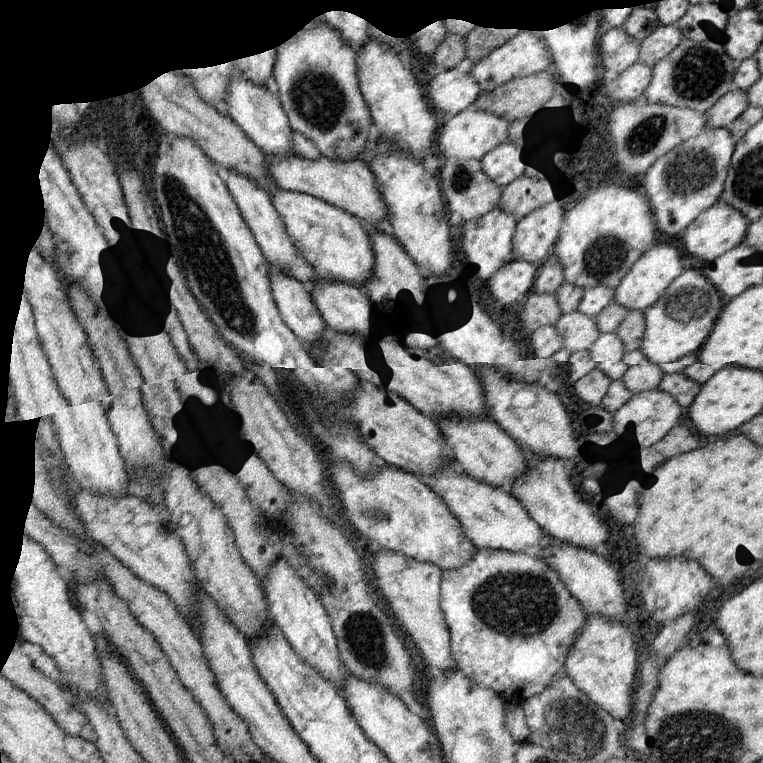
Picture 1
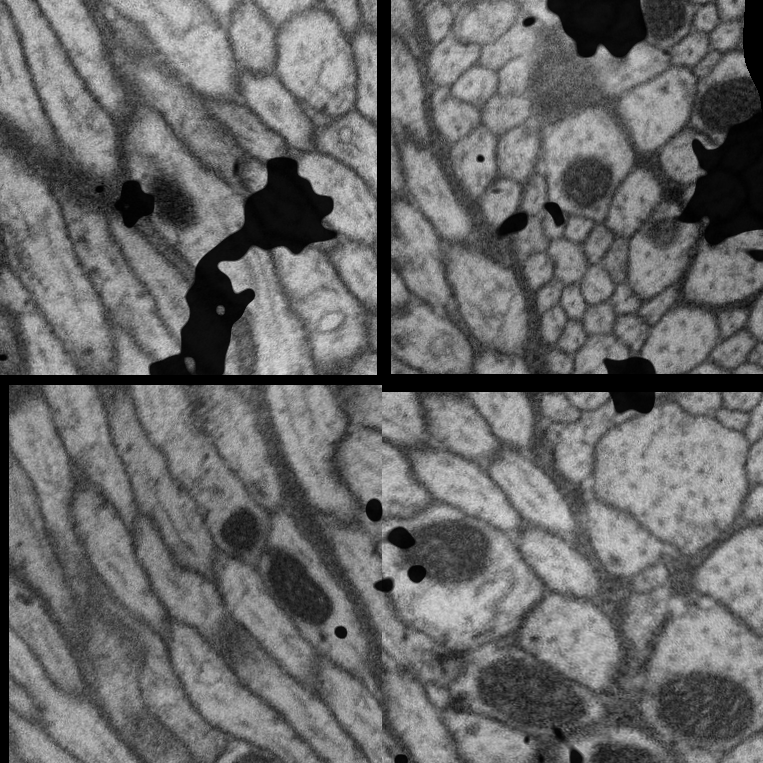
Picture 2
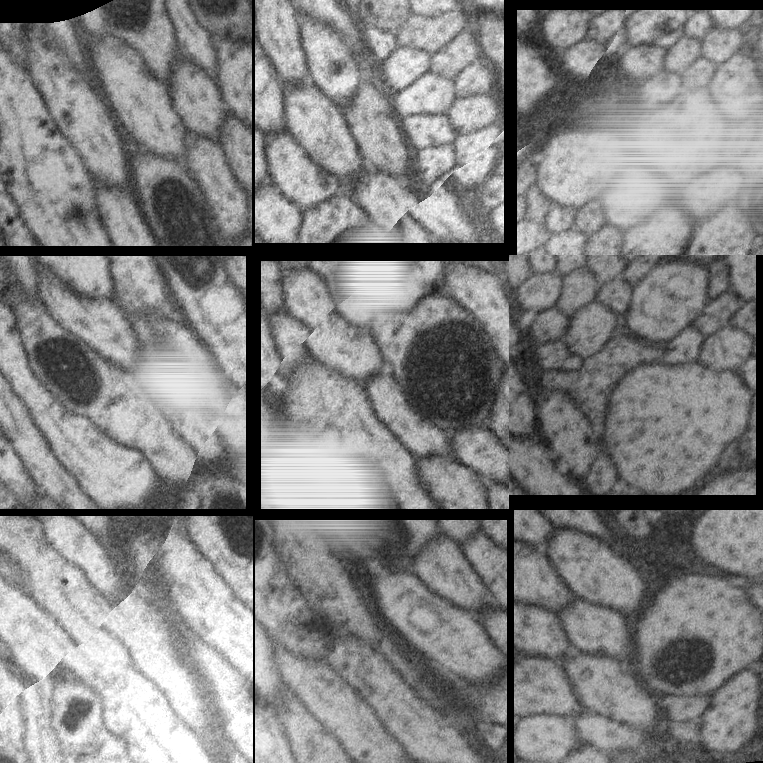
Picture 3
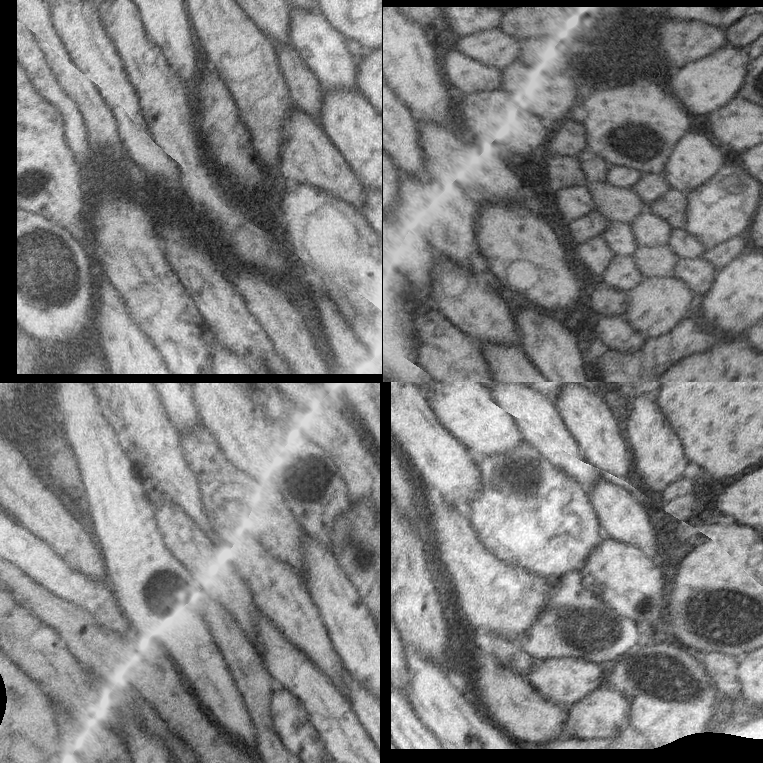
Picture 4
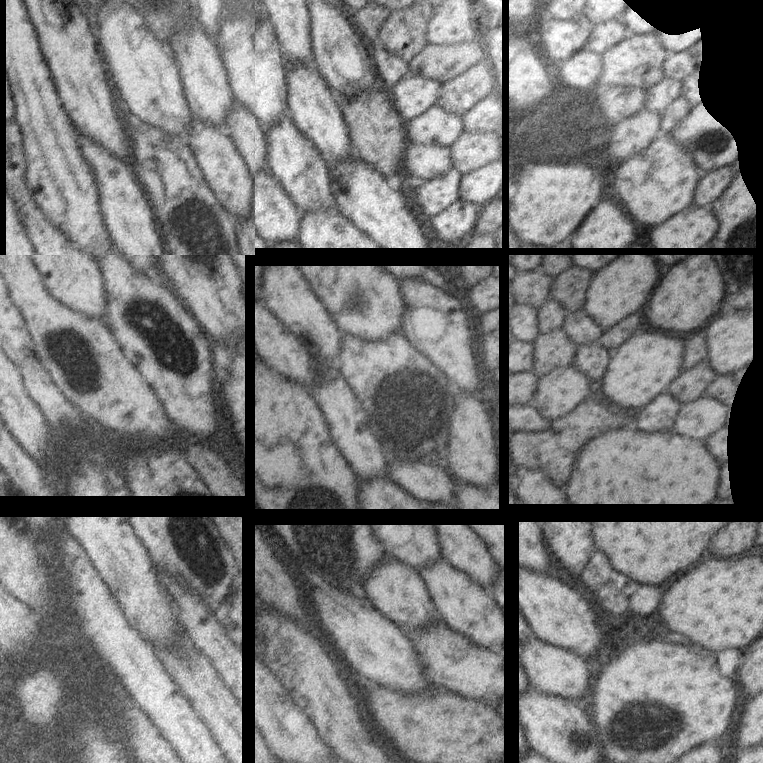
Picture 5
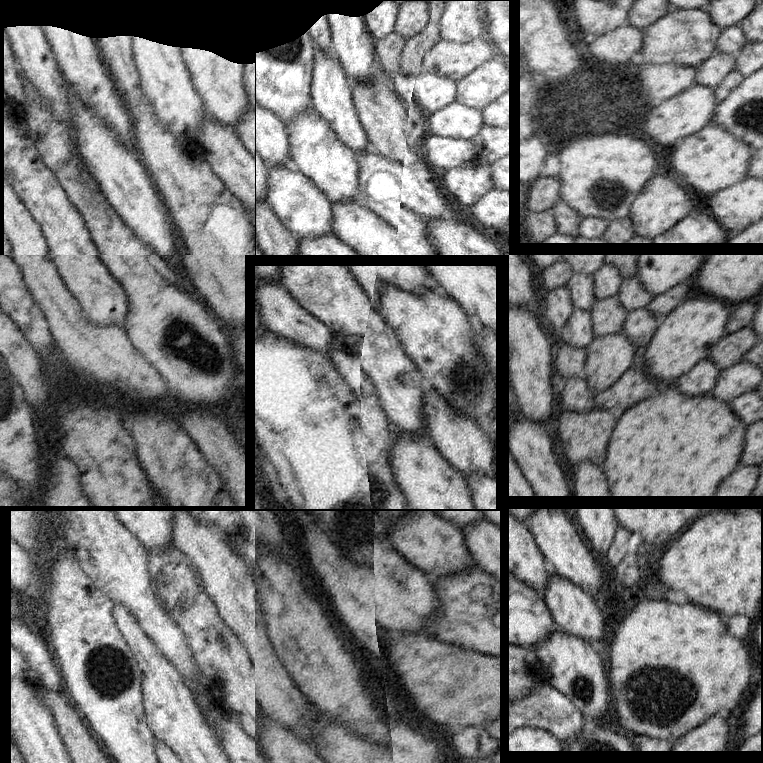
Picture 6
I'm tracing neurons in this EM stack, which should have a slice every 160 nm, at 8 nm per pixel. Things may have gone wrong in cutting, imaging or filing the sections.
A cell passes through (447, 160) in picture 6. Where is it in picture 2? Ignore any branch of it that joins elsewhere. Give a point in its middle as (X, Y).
(452, 120)

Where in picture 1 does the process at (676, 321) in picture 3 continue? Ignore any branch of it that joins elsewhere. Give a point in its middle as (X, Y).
(736, 395)

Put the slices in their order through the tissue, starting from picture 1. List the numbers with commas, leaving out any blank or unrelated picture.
1, 2, 4, 6, 5, 3

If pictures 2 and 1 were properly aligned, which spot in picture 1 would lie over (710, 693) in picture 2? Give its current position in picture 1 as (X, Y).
(716, 730)

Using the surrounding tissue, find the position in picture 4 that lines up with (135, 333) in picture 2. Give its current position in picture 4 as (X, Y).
(189, 267)

